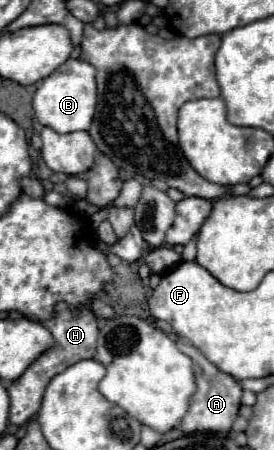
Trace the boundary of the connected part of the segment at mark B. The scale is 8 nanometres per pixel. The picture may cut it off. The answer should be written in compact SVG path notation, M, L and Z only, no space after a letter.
M68 59L50 77L46 77L34 93L32 107L40 125L46 125L58 133L88 131L96 111L96 69L82 59Z

